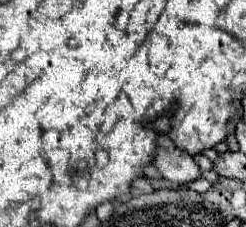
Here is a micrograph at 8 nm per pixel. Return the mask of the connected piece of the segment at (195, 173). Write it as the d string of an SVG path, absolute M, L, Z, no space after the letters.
M160 136L158 140L158 154L154 168L172 184L184 186L188 182L194 182L202 178L200 166L194 162L194 156L190 156L184 150L178 150L166 136Z

